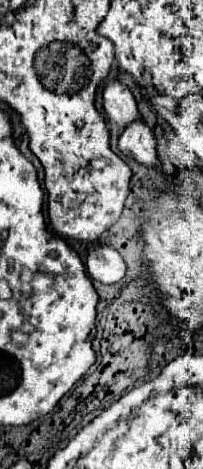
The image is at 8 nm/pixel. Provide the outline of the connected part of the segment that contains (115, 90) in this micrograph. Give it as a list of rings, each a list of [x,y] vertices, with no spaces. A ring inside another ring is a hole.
[[[108,81],[104,87],[104,111],[120,129],[140,117],[132,91],[118,81]]]

